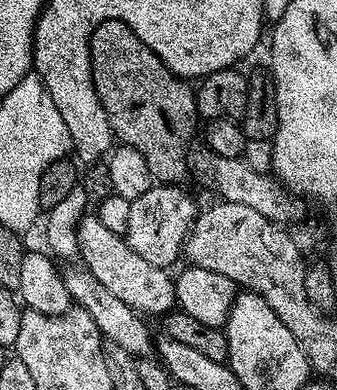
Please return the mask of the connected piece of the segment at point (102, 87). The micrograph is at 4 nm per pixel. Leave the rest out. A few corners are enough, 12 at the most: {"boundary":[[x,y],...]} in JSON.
{"boundary":[[122,21],[93,26],[91,89],[154,182],[189,173],[195,89]]}

